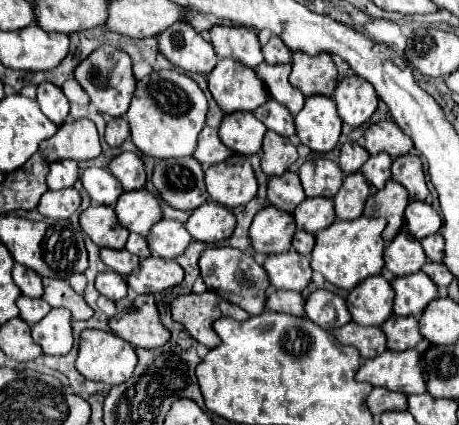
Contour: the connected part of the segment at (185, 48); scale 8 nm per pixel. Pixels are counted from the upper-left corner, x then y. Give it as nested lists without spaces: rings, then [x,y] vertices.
[[[176,21],[168,31],[162,31],[158,37],[158,51],[176,67],[182,67],[188,73],[210,73],[218,57],[212,49],[212,43],[206,41],[188,21]]]

